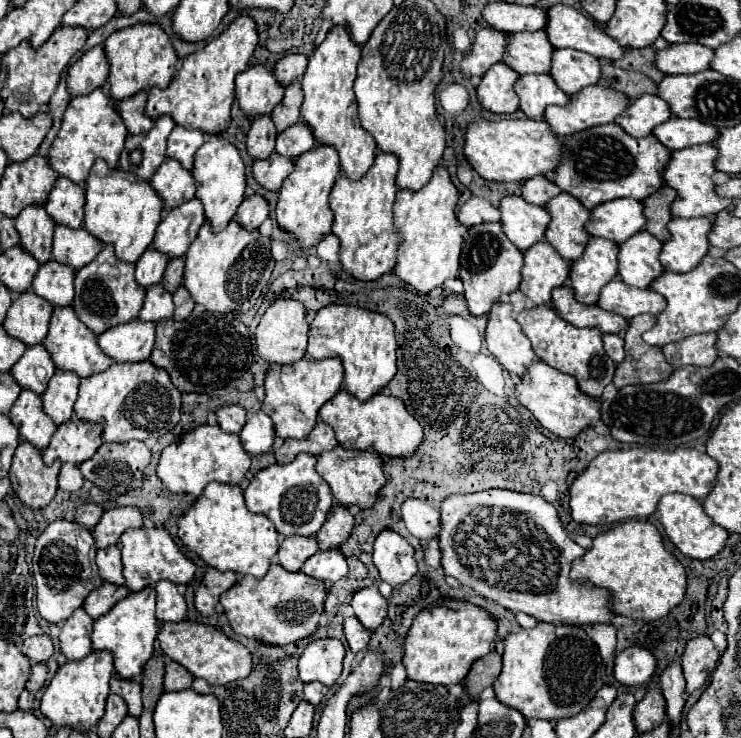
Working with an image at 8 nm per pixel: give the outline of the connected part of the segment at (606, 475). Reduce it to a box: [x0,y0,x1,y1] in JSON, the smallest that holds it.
[570,448,716,524]

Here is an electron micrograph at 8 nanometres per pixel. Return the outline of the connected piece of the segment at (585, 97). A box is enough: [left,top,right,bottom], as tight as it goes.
[544,84,630,136]

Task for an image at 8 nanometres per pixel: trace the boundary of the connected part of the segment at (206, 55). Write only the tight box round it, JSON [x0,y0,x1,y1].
[144,16,258,134]

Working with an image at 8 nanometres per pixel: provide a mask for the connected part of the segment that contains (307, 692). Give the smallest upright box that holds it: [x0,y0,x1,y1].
[304,682,330,706]

